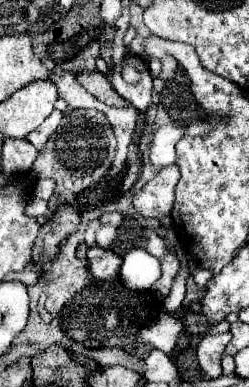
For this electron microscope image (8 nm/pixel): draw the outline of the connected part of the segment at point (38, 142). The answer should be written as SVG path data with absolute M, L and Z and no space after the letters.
M53 110L53 112L51 112L51 116L49 116L49 118L39 126L39 128L35 128L33 132L29 132L27 140L29 140L37 150L41 150L41 148L45 146L45 142L49 140L49 136L57 130L57 126L59 126L61 118L63 118L63 112Z

